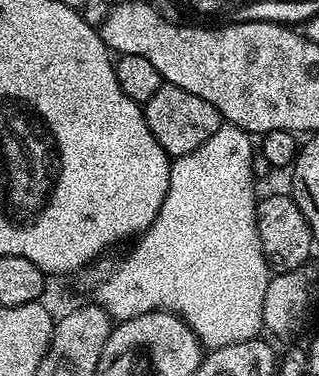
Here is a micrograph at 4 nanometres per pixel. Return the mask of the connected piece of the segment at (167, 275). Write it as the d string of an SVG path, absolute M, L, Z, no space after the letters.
M223 124L196 151L188 151L188 155L175 157L170 162L170 178L168 179L168 195L164 195L164 203L160 207L160 215L146 229L146 232L137 238L134 250L123 259L119 265L115 264L110 273L93 290L93 300L101 305L102 310L108 314L115 322L127 321L136 315L145 313L175 313L177 317L183 317L192 327L192 331L197 335L199 341L207 350L228 347L232 343L244 343L255 340L263 332L262 308L264 307L264 291L268 291L268 283L272 276L270 264L264 259L264 251L260 247L260 235L256 231L256 211L258 201L254 197L253 189L256 178L252 171L252 159L256 152L256 145L252 142L251 134L243 129L237 129L234 125Z

